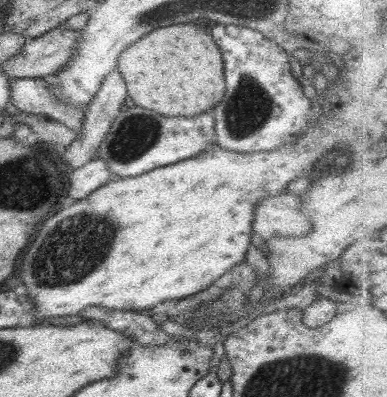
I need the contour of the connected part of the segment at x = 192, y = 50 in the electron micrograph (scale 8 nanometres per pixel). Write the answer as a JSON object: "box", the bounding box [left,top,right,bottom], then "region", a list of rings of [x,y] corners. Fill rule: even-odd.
{"box":[115,23,225,117],"region":[[[193,23],[161,27],[157,31],[147,33],[135,43],[131,43],[131,47],[121,51],[121,55],[115,61],[115,67],[121,74],[121,78],[125,82],[125,91],[129,93],[133,103],[165,117],[199,115],[199,113],[211,109],[215,103],[219,103],[225,91],[223,63],[221,63],[219,49],[211,41],[211,37],[205,31],[201,31],[199,27],[195,27]]]}

